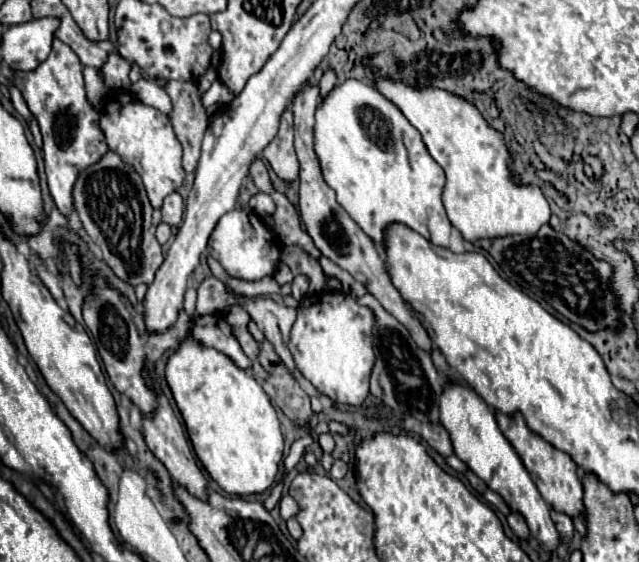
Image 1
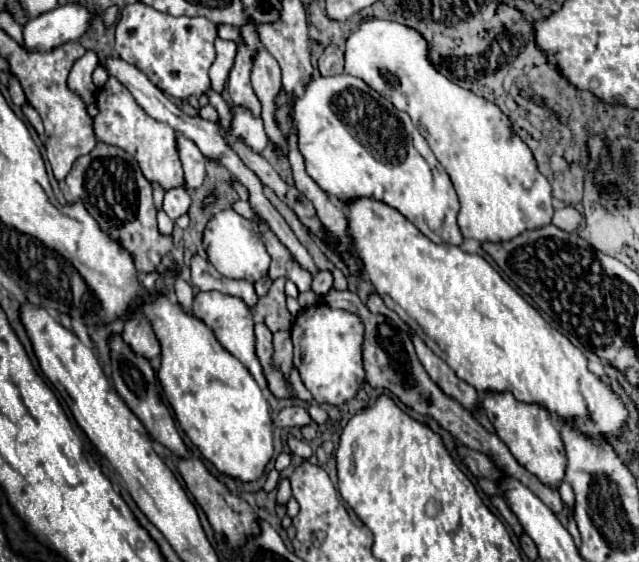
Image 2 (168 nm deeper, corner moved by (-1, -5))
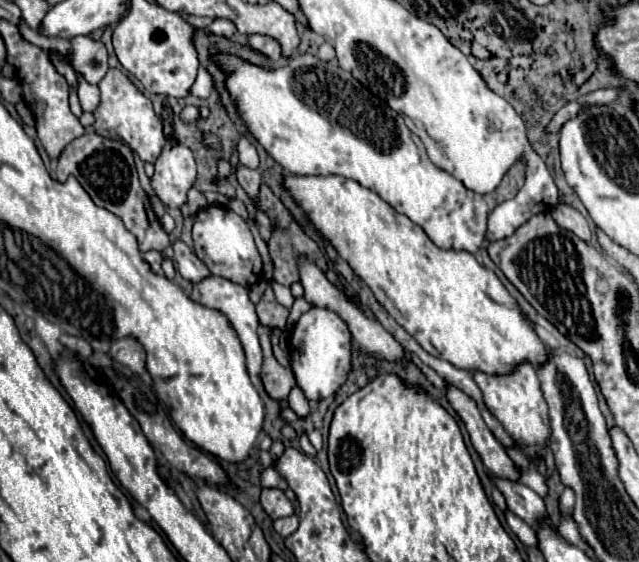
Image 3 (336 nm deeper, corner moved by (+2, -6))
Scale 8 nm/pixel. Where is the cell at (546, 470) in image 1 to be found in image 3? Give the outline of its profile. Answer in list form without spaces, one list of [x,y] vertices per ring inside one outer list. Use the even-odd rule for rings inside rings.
[[[521,363],[513,369],[511,375],[485,375],[485,373],[475,373],[473,375],[475,383],[479,385],[483,393],[483,403],[491,411],[493,417],[499,419],[499,423],[521,443],[521,451],[525,453],[527,459],[533,459],[533,455],[541,455],[545,459],[545,449],[547,449],[547,439],[549,439],[549,413],[547,413],[547,403],[543,399],[543,393],[539,389],[539,379],[537,371],[529,363]]]

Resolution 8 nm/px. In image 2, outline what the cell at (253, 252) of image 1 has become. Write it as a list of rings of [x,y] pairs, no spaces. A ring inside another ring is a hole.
[[[234,210],[218,212],[208,220],[208,224],[204,228],[202,244],[204,244],[204,250],[208,254],[208,262],[216,270],[220,270],[220,274],[224,274],[226,278],[248,280],[254,284],[268,274],[270,258],[268,258],[264,244],[258,238],[256,230],[254,230],[254,224],[246,218],[242,218],[240,214],[236,214]]]

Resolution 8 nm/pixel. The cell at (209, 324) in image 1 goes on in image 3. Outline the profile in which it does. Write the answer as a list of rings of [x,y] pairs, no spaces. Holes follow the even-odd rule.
[[[211,275],[211,277],[203,279],[201,283],[195,283],[195,285],[193,285],[191,299],[193,299],[195,303],[201,303],[201,305],[209,307],[209,309],[221,311],[221,313],[229,319],[231,327],[237,331],[237,337],[239,337],[239,341],[241,341],[241,345],[243,345],[243,351],[245,351],[245,355],[247,355],[247,371],[249,371],[249,375],[251,375],[251,381],[255,383],[255,377],[259,379],[261,359],[263,359],[263,357],[261,357],[261,347],[259,347],[259,339],[257,339],[259,319],[257,319],[257,315],[255,315],[255,305],[249,301],[247,289],[241,287],[241,285],[237,285],[237,283],[231,283],[229,279]]]

